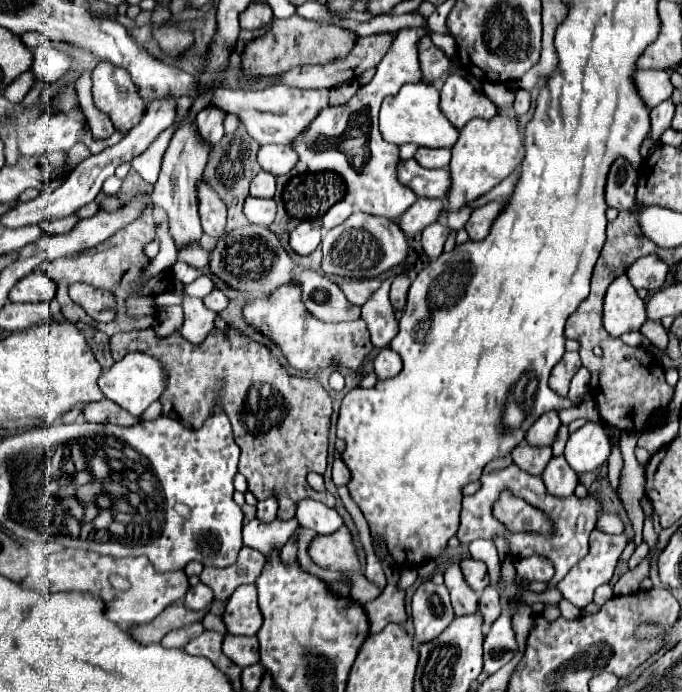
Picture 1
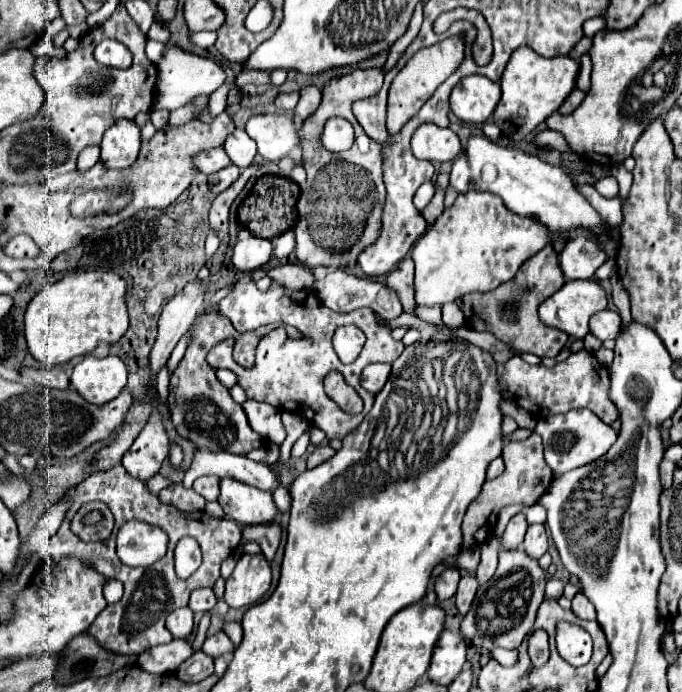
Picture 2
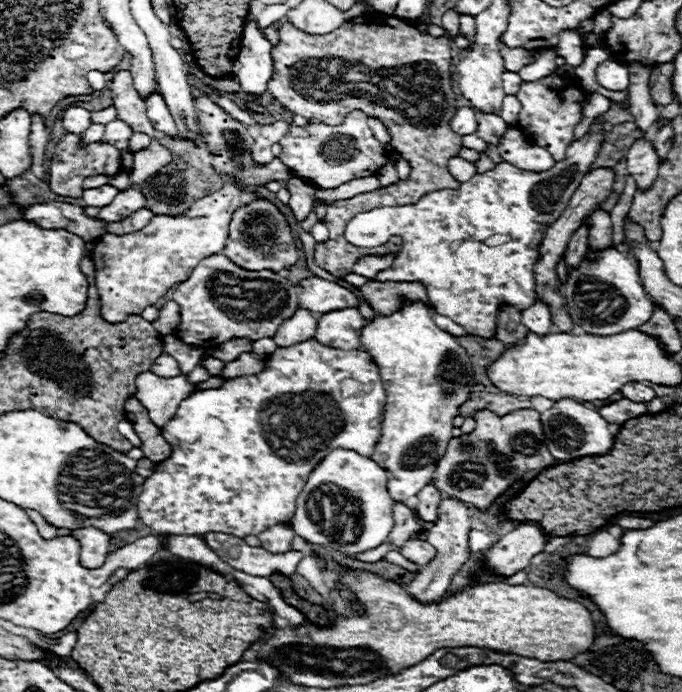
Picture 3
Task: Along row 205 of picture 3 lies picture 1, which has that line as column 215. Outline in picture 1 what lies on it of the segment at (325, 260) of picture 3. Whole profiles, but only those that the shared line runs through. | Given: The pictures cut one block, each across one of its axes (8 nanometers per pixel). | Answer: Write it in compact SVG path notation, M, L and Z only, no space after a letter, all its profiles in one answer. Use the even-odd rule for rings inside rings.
M152 328L146 330L132 330L120 332L110 338L110 348L114 360L124 358L130 352L142 352L154 356L166 374L166 388L160 396L162 402L162 416L174 418L188 428L200 428L210 416L214 406L226 412L234 428L234 440L240 446L240 464L238 472L246 476L248 490L258 498L276 498L278 500L278 520L290 520L296 512L296 502L302 498L312 498L324 502L326 506L334 506L334 496L324 492L316 492L308 486L306 476L308 472L324 472L326 458L328 458L328 428L330 428L330 414L332 414L332 400L328 392L316 378L298 378L290 376L282 364L258 342L244 338L240 332L228 328L228 336L220 330L212 330L210 336L200 344L194 346L186 342L178 332L168 338L156 338Z

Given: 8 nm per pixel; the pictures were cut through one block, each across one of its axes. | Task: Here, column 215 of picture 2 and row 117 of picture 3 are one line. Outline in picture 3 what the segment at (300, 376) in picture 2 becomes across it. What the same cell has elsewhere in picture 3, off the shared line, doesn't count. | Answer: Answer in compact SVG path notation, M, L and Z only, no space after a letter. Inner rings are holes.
M354 110L340 126L328 124L308 124L308 126L294 126L290 134L286 134L280 142L282 154L280 160L292 170L292 174L306 178L316 188L338 188L344 182L354 178L374 176L380 166L384 166L388 158L388 150L374 138L368 128L368 116L360 110Z

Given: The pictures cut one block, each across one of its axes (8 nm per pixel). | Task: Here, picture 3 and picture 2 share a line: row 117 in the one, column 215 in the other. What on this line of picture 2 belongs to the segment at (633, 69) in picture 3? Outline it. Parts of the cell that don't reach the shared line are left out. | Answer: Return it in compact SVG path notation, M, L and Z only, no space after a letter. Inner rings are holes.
M216 632L214 636L208 636L204 640L204 646L202 646L202 652L210 654L212 658L218 658L218 656L222 656L226 652L232 652L232 650L234 650L234 646L224 632Z

